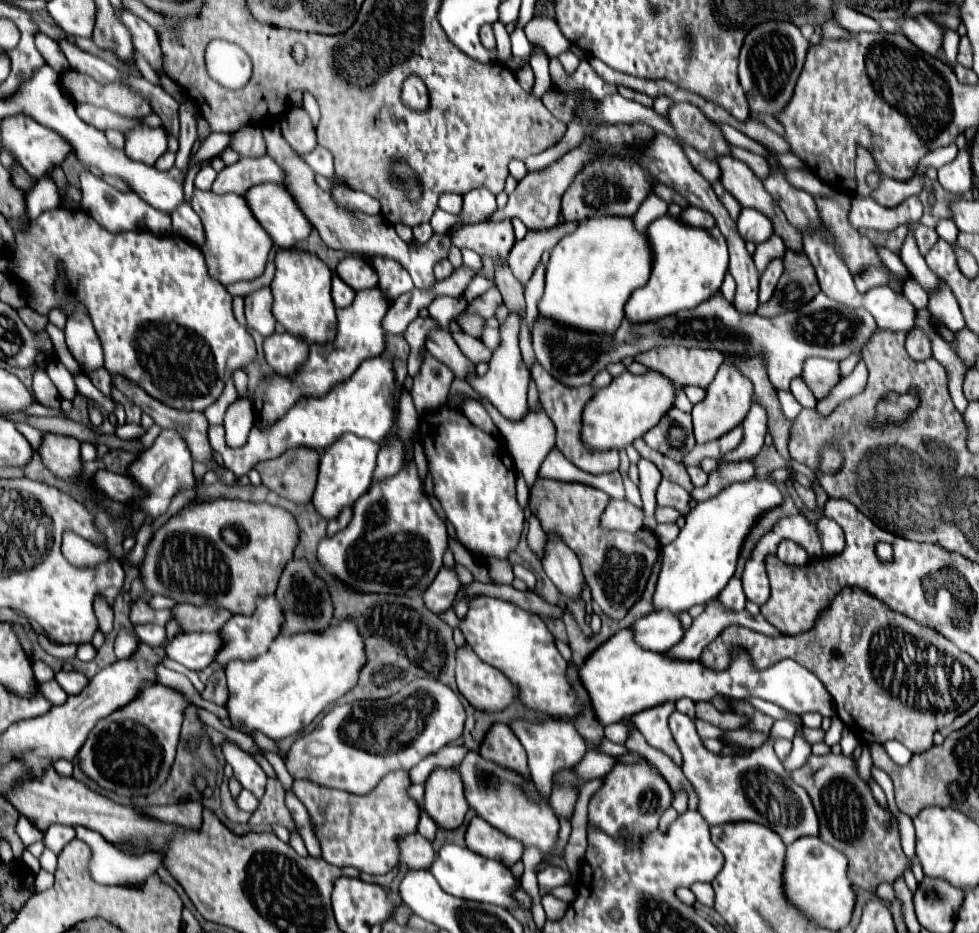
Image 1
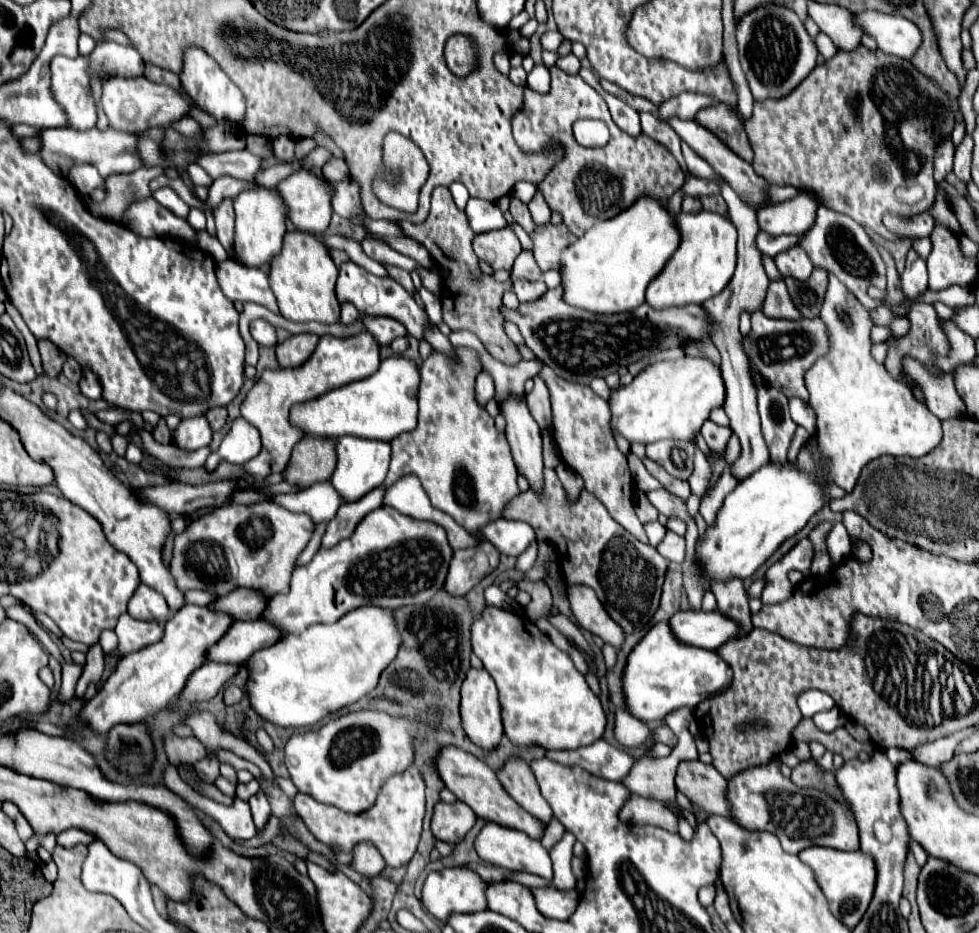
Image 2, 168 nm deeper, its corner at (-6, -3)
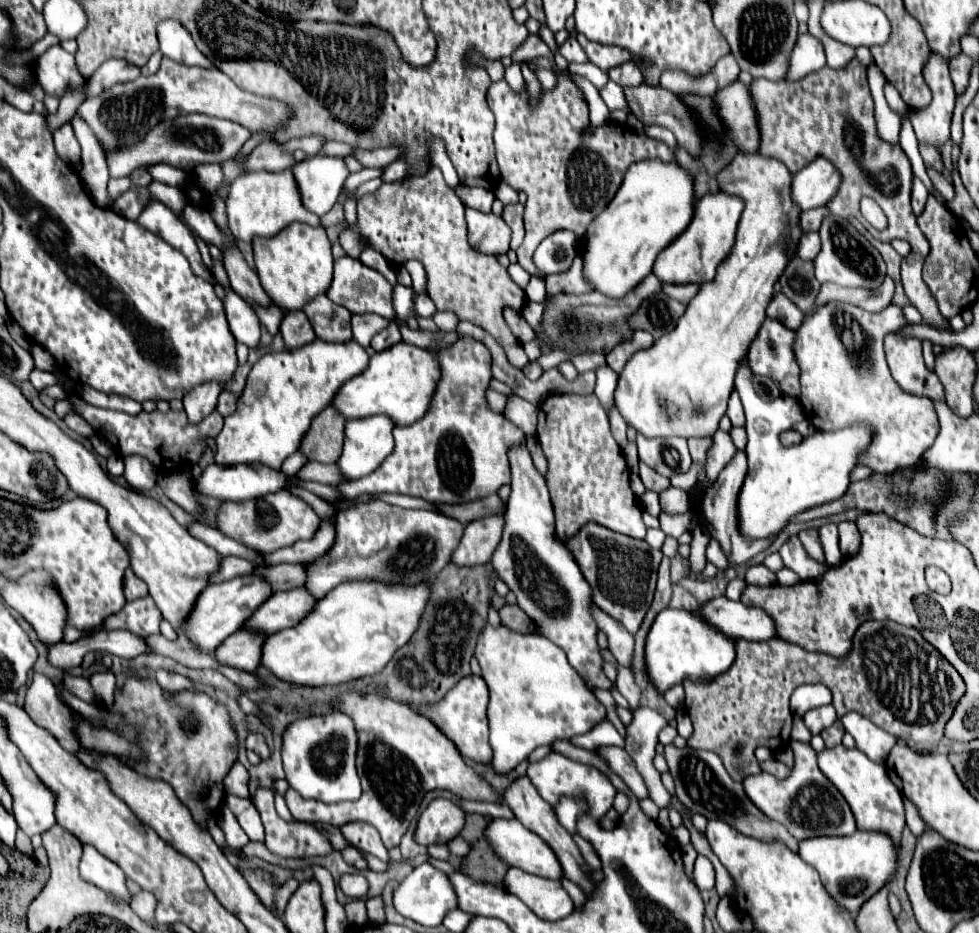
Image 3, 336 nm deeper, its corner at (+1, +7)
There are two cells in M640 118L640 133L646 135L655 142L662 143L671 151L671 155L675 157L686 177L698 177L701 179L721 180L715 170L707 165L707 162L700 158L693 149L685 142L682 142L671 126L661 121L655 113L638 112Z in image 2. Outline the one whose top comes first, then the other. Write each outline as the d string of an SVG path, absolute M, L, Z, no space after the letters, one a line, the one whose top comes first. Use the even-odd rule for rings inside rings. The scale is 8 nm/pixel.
M638 113L640 118L640 133L651 139L655 139L655 142L662 143L662 146L667 147L667 150L671 151L671 155L674 156L677 162L679 162L679 165L682 166L686 177L690 177L680 147L682 140L678 138L676 132L671 126L667 125L667 123L661 121L655 113Z
M682 142L680 147L690 177L698 177L706 180L721 180L715 170L711 169L711 166L708 166L707 162L705 162L703 158L700 158L700 156L698 156L688 144Z

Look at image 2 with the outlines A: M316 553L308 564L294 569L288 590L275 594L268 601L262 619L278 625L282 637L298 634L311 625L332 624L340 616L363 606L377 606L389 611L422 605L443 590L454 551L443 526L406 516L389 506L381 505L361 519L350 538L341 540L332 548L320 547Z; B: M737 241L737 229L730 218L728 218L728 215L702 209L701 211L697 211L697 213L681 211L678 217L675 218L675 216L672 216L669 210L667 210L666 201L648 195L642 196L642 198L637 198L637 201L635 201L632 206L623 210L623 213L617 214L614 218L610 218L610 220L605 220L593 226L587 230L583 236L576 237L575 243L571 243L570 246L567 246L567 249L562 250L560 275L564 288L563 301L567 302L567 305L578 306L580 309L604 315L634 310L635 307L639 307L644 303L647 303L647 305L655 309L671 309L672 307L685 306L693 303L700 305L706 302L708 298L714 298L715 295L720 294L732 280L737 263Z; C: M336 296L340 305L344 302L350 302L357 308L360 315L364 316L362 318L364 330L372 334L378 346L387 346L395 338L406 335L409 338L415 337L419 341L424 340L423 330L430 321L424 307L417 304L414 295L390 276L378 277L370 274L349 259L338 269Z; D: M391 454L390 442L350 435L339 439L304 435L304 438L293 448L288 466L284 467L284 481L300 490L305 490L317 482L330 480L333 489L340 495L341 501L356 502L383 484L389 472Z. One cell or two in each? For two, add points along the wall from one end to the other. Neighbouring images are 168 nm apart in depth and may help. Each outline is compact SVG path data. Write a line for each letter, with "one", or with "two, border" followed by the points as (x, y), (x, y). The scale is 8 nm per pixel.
A: one
B: two, border (677, 218), (678, 245), (660, 272), (648, 284), (645, 291), (646, 302)
C: two, border (363, 315), (393, 317), (402, 325), (407, 334)
D: two, border (336, 439), (335, 467), (331, 472), (330, 479)

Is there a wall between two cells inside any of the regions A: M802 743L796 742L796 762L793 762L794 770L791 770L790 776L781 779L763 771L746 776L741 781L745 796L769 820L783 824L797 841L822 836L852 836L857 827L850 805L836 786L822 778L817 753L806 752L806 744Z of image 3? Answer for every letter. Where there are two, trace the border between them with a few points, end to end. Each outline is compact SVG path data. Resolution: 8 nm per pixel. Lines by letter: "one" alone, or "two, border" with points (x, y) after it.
A: one

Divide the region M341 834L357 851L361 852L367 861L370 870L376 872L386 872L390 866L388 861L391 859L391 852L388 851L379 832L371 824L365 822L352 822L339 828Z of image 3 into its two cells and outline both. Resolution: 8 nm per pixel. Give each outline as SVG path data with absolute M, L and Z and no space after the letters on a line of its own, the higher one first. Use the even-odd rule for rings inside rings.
M356 821L345 824L345 826L339 829L342 832L341 834L344 835L343 837L355 849L366 851L381 861L383 860L383 862L388 862L391 859L391 852L385 848L379 832L371 824Z
M358 849L357 851L361 852L363 858L367 861L366 863L368 864L370 870L374 870L376 872L386 872L386 870L390 867L388 866L388 862L383 862L383 860L381 861L366 851L362 851L361 849Z

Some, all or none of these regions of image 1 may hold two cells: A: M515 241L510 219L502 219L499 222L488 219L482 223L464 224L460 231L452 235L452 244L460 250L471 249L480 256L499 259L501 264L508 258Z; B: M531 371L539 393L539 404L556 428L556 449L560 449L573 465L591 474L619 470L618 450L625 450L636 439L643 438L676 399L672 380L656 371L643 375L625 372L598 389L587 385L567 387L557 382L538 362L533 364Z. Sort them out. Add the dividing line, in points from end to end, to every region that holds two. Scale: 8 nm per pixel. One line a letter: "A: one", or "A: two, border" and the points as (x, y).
A: one
B: two, border (595, 389), (581, 412), (579, 440), (590, 450), (618, 449)

